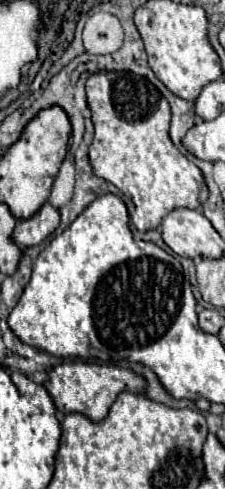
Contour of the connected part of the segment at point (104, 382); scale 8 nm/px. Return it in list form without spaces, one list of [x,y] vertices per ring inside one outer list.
[[[63,362],[49,372],[49,380],[43,386],[51,394],[61,414],[79,412],[87,416],[91,422],[101,422],[107,416],[119,392],[127,390],[133,394],[143,394],[147,388],[147,380],[129,368],[99,366],[99,364],[89,364],[89,362]]]

